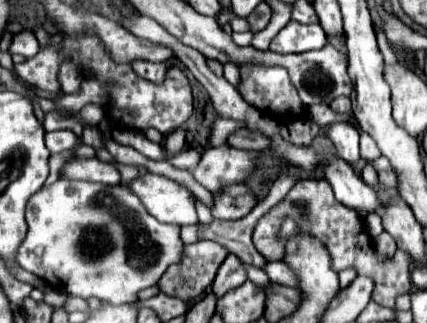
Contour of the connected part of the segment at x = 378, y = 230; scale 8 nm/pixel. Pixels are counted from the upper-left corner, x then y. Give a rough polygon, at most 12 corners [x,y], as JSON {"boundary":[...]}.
{"boundary":[[377,213],[369,214],[365,225],[373,238],[384,231],[381,218]]}

